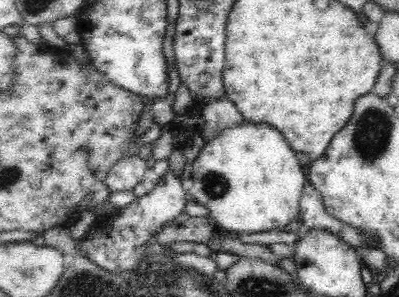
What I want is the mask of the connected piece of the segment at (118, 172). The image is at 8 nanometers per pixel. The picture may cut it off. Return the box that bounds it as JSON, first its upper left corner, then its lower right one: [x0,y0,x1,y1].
[106,154,149,193]

